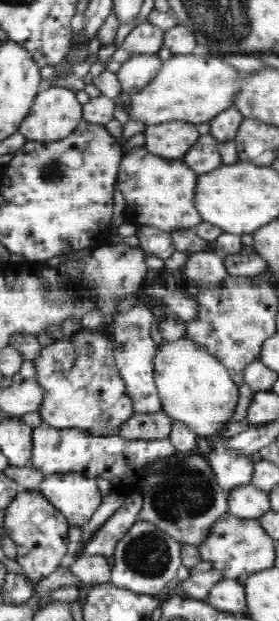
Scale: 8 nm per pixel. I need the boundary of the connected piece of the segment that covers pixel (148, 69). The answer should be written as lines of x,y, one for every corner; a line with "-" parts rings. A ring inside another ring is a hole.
131,55
116,72
122,90
129,95
141,91
156,79
164,61
155,55

